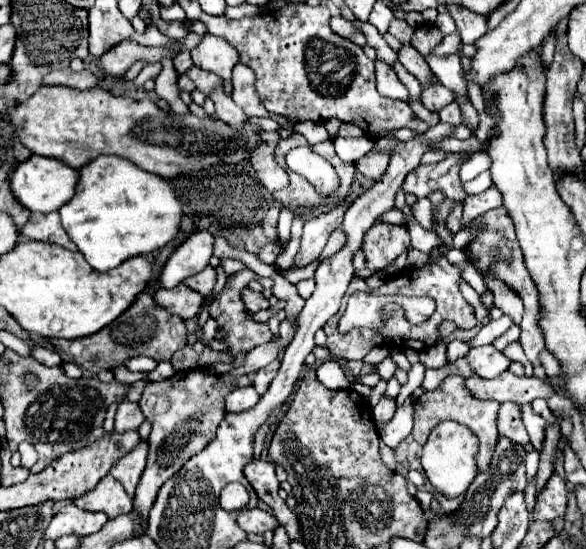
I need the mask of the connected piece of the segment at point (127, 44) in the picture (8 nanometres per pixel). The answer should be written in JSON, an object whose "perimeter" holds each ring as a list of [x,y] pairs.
{"perimeter":[[[124,40],[118,46],[114,46],[112,50],[108,50],[100,62],[102,62],[102,72],[106,76],[124,76],[124,72],[136,62],[136,60],[144,60],[148,62],[160,62],[162,58],[174,58],[176,52],[172,52],[170,48],[148,48],[148,46],[140,46],[132,40]]]}

